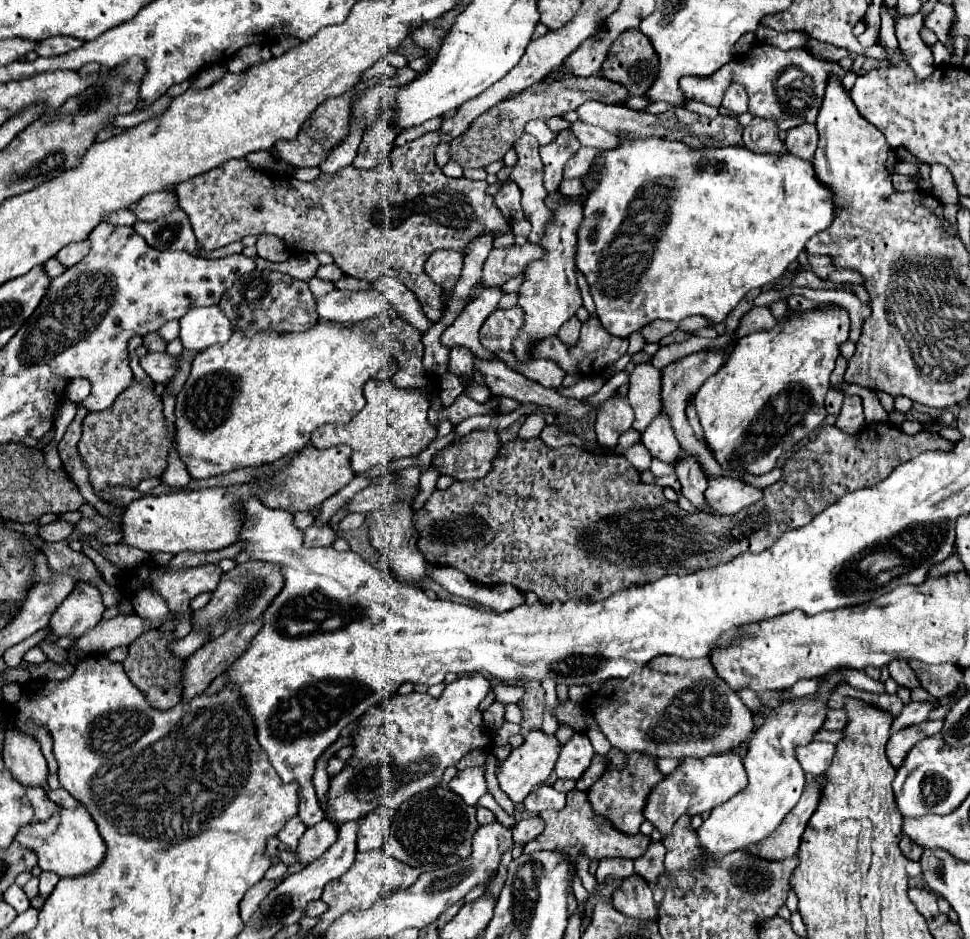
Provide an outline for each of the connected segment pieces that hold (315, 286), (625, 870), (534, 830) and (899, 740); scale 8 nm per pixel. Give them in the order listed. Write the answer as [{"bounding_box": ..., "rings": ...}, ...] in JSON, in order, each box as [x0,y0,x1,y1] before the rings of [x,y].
[{"bounding_box":[309,276,335,298],"rings":[[[313,276],[309,282],[309,288],[311,288],[311,292],[313,292],[313,296],[317,298],[317,296],[321,296],[321,294],[327,294],[327,290],[333,290],[335,286],[333,286],[333,282],[327,282],[327,280],[321,280],[321,278],[317,278],[317,276]]]},{"bounding_box":[597,858,633,882],"rings":[[[601,858],[597,868],[597,882],[605,882],[607,876],[615,878],[627,878],[633,874],[633,860],[629,858]]]},{"bounding_box":[513,816,543,844],"rings":[[[539,816],[535,818],[525,818],[525,820],[519,820],[515,826],[513,826],[513,842],[515,844],[527,844],[529,840],[533,840],[535,836],[539,836],[543,830],[543,822]]]},{"bounding_box":[887,720,945,766],"rings":[[[933,720],[933,722],[921,722],[915,726],[905,726],[901,730],[897,730],[895,734],[891,734],[889,742],[887,742],[887,754],[889,760],[893,762],[893,766],[901,766],[901,762],[905,760],[905,754],[925,736],[929,734],[937,734],[943,728],[945,720]]]}]

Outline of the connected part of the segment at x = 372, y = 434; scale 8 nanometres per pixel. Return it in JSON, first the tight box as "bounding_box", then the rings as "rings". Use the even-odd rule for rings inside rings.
{"bounding_box":[311,378,437,476],"rings":[[[371,378],[365,384],[365,400],[365,408],[345,428],[321,426],[311,434],[311,446],[315,448],[347,444],[353,450],[351,468],[357,476],[371,470],[373,466],[387,466],[393,460],[417,456],[437,438],[437,430],[427,422],[429,400],[425,398],[425,392],[395,388],[391,380]]]}

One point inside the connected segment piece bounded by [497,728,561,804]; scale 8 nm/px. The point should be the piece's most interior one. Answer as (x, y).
(529, 765)

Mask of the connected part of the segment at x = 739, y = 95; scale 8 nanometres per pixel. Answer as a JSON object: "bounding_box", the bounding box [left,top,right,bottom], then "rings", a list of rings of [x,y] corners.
{"bounding_box":[721,84,749,114],"rings":[[[733,84],[725,92],[725,98],[723,98],[721,106],[727,108],[727,110],[731,110],[731,112],[735,112],[735,114],[743,114],[743,112],[747,112],[747,102],[749,102],[749,98],[747,98],[745,88]]]}

